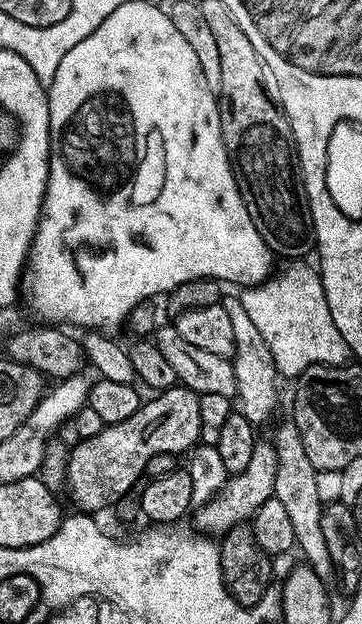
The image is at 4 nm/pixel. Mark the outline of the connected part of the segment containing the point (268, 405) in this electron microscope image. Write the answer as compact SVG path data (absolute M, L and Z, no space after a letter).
M236 295L224 297L223 303L227 310L227 318L231 318L231 333L234 335L233 370L235 372L235 386L237 387L236 403L239 411L252 422L254 426L265 424L273 416L277 408L277 383L279 377L275 358L271 358L271 350L267 350L267 342L263 342L263 334L251 322L247 310L243 310L240 299Z

